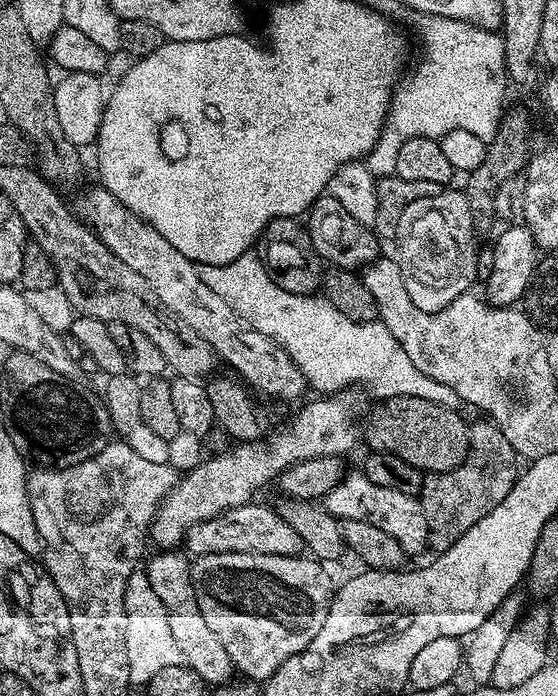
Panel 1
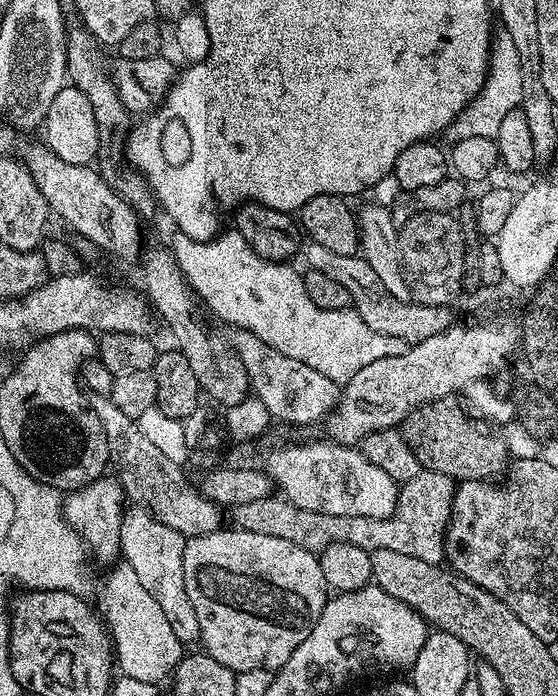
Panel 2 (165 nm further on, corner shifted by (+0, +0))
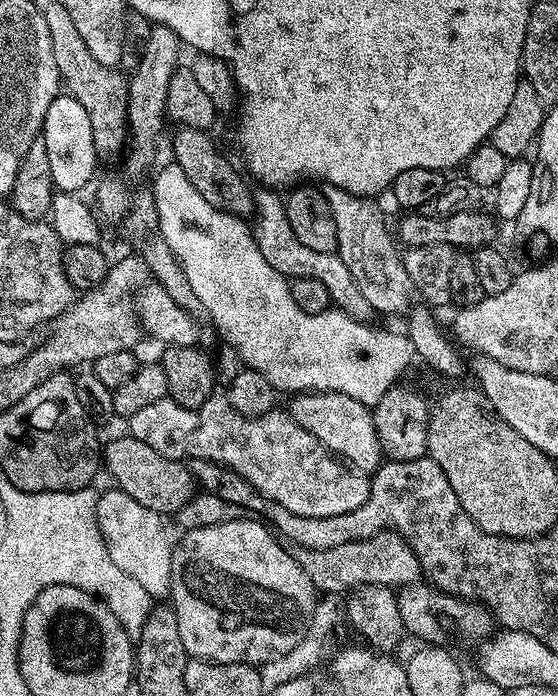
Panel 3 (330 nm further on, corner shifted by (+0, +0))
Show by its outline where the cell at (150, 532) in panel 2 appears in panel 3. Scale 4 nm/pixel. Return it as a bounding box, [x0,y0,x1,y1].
[94,487,173,597]

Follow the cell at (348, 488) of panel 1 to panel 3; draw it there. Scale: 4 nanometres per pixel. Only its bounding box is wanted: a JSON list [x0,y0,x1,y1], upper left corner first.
[187,390,369,518]

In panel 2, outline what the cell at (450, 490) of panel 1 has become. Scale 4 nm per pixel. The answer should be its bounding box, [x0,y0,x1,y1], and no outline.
[230,470,457,564]

